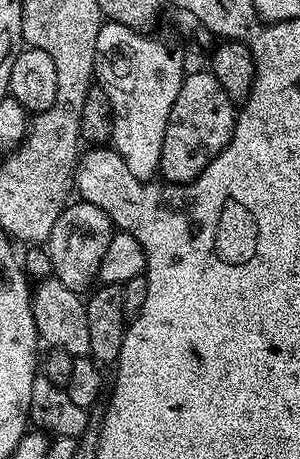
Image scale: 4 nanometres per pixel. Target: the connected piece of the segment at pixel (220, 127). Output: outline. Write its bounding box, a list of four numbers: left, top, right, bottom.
[159,70,237,183]

